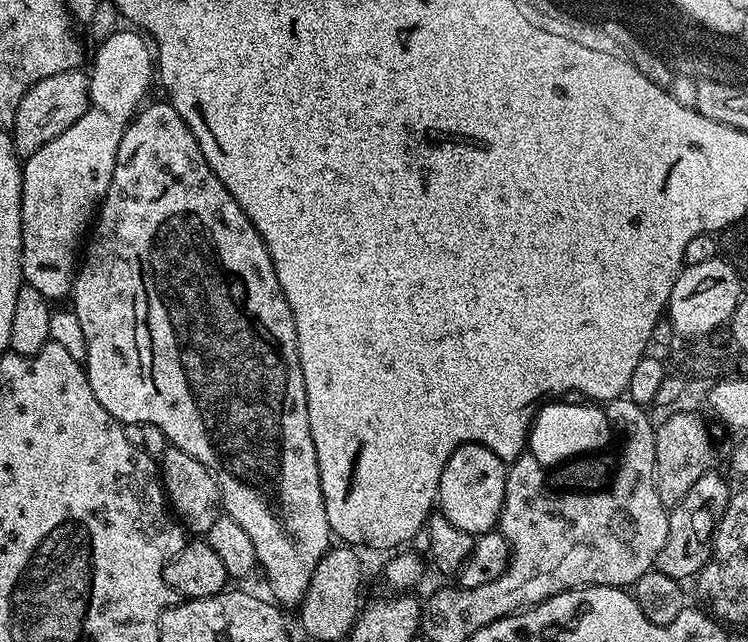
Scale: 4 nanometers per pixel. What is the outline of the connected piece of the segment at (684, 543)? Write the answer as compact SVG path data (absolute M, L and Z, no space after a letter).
M705 470L702 478L698 478L690 490L686 490L683 498L668 513L666 546L662 546L658 554L655 571L670 574L670 578L681 582L699 577L712 555L712 538L716 535L716 525L728 508L729 499L730 487L728 488L727 482L718 473Z

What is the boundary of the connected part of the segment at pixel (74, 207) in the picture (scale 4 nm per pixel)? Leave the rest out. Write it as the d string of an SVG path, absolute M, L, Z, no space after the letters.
M139 31L112 32L96 48L96 57L92 60L88 86L88 112L70 126L70 130L62 130L58 138L50 138L50 142L27 157L23 161L22 171L22 270L23 283L34 286L38 294L42 294L49 302L57 302L69 295L72 283L76 281L78 271L78 253L82 248L80 235L89 231L98 205L110 190L110 178L114 178L114 162L118 158L118 146L122 142L122 134L138 109L145 103L144 95L148 92L152 80L154 84L154 52L149 41Z

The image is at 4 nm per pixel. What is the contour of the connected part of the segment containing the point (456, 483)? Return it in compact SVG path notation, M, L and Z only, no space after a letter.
M463 444L450 454L450 462L446 462L442 470L439 511L459 530L468 532L472 537L493 531L499 525L500 512L504 509L507 477L505 461L500 460L498 454L481 444Z

